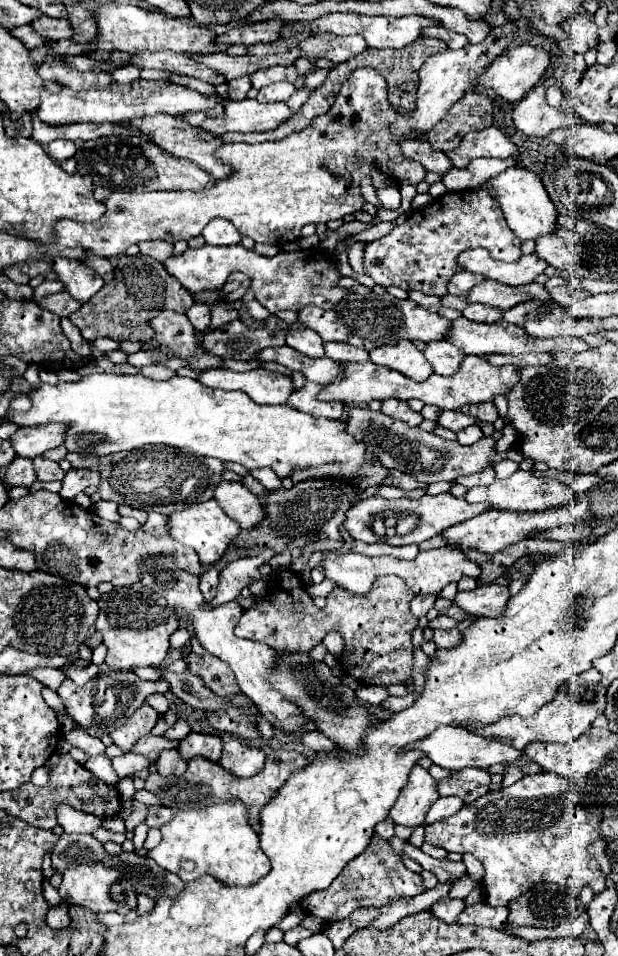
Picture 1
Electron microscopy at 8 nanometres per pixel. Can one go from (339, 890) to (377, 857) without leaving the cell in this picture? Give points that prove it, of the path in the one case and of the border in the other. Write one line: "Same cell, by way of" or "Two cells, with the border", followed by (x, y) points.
Same cell, by way of (355, 866)

